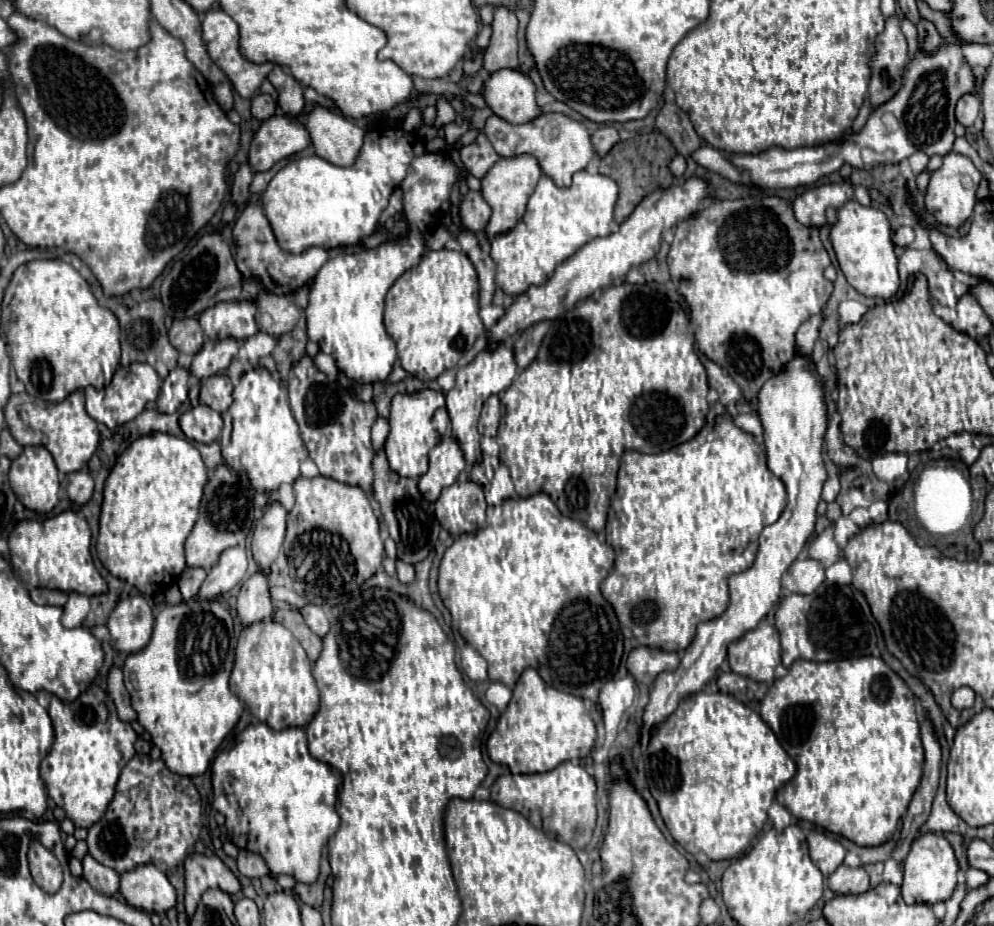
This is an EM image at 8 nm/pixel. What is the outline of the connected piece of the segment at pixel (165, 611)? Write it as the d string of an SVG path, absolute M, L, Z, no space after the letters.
M195 597L179 605L163 607L157 613L151 641L141 651L131 653L125 659L123 665L125 687L131 693L131 703L133 709L137 711L137 721L145 727L153 743L161 749L161 757L167 763L167 767L179 775L195 777L205 773L217 747L235 727L235 723L243 713L241 701L229 691L229 675L233 669L235 643L237 641L233 635L231 613L219 601Z

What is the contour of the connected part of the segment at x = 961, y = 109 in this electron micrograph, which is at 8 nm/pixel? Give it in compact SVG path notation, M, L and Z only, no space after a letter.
M967 93L959 99L957 107L955 107L955 117L957 121L963 125L963 127L971 127L977 119L977 95L973 93Z

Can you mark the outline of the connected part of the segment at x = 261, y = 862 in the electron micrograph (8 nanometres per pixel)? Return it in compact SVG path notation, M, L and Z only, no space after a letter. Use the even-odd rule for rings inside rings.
M239 851L239 857L237 857L237 867L239 867L239 873L245 875L245 877L263 877L263 875L269 875L269 867L265 863L265 859L257 853L251 853L251 851Z

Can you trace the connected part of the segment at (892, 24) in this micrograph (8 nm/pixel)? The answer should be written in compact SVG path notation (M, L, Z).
M899 17L885 19L885 31L877 35L875 55L871 59L869 99L873 107L889 101L901 87L901 75L907 65L907 41L899 27Z

